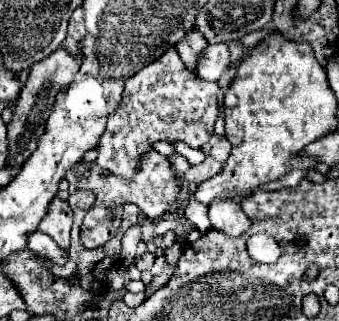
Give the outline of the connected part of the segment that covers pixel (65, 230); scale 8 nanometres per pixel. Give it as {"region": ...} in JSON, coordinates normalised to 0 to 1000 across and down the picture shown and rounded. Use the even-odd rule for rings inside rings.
{"region":[[[165,614],[142,645],[130,688],[118,688],[118,720],[147,732],[183,776],[201,776],[206,707],[212,707],[212,651],[201,626],[183,626],[177,614]]]}

